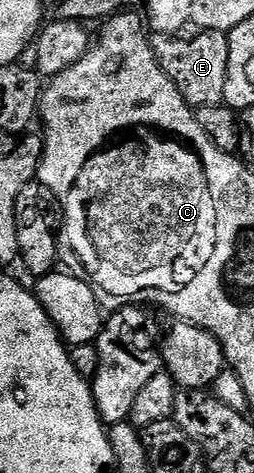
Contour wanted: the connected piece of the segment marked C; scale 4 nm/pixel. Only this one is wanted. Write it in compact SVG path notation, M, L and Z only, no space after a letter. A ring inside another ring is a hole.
M175 140L172 146L167 142L161 143L159 150L153 151L152 154L122 154L119 150L111 149L104 148L91 157L85 164L81 176L77 176L73 188L65 196L65 202L67 202L67 238L71 241L76 256L83 261L84 268L88 270L86 273L92 279L100 278L105 289L115 290L116 296L123 298L119 300L134 299L131 297L134 296L135 290L178 291L190 284L197 276L197 272L201 272L201 268L205 268L205 264L209 264L209 260L217 248L217 208L213 200L213 192L209 188L203 160L195 153L194 149L188 148L179 140Z

